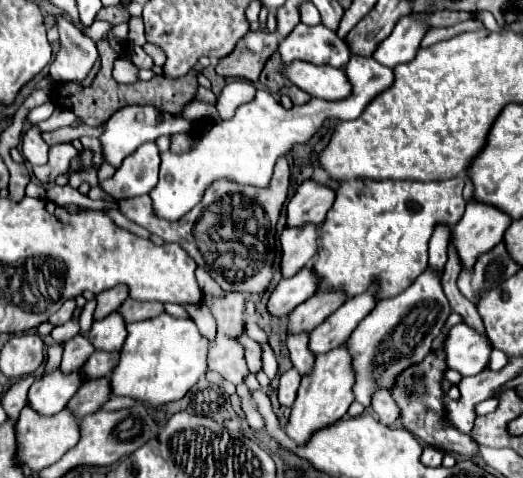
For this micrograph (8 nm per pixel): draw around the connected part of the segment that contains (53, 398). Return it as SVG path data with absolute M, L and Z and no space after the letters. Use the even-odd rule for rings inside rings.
M81 367L71 373L63 373L61 369L45 373L31 385L29 405L41 415L59 413L69 403L69 399L79 391L83 381L85 375Z

